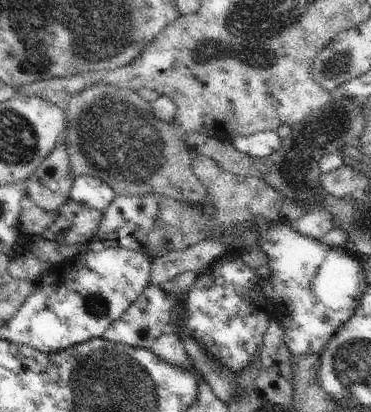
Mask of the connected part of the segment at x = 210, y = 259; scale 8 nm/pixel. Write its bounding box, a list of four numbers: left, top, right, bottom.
[150,240,225,286]

